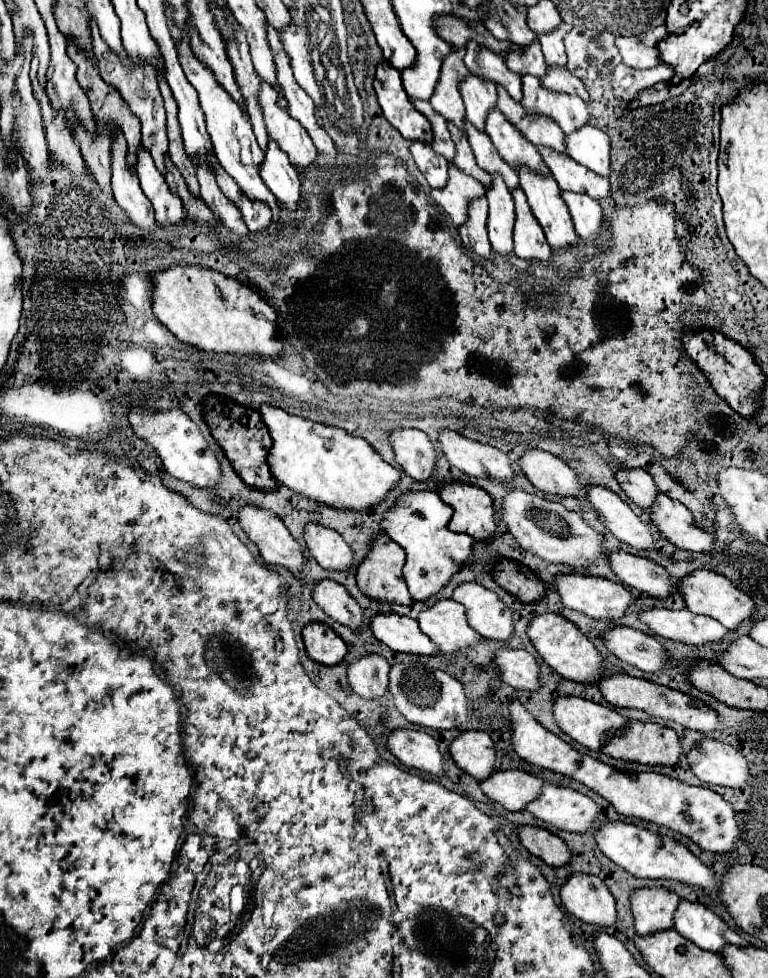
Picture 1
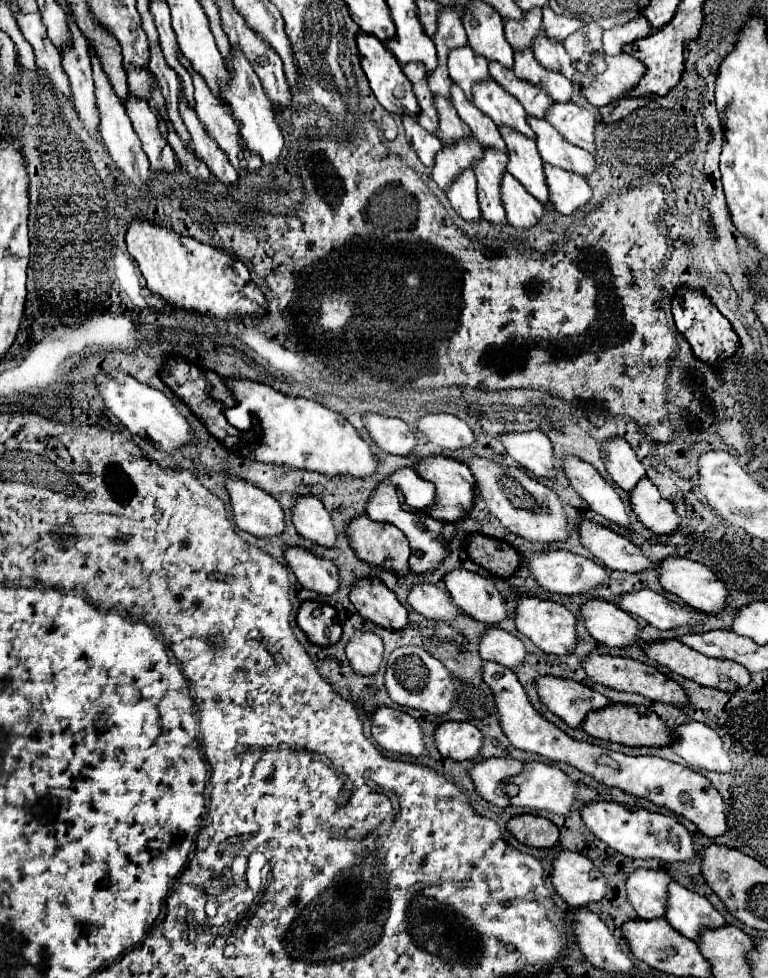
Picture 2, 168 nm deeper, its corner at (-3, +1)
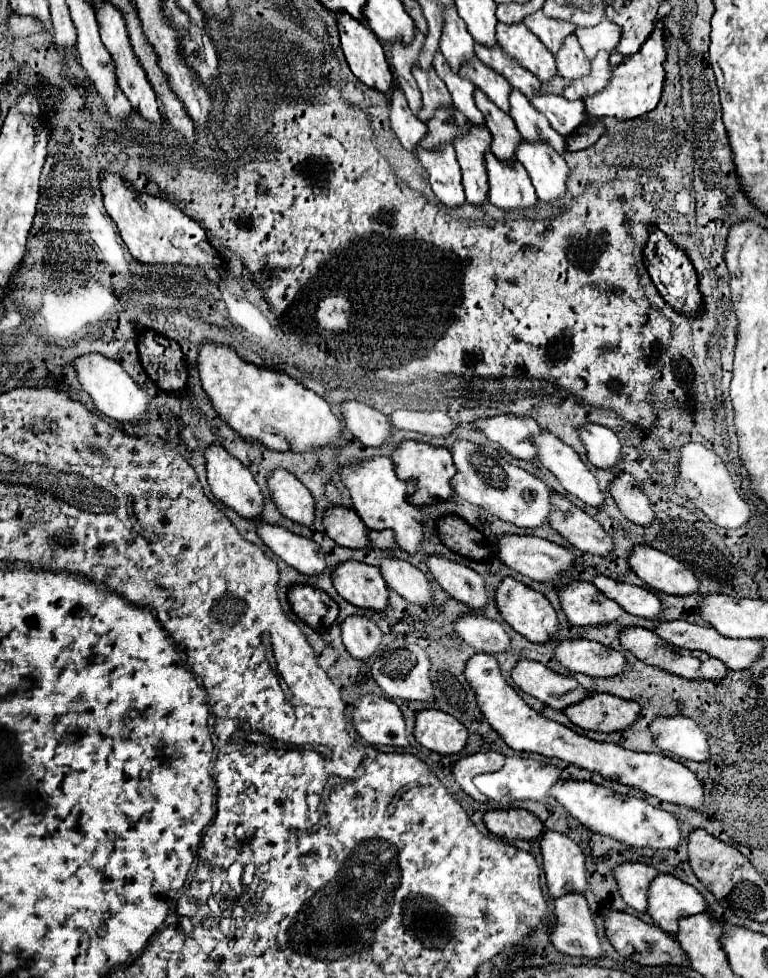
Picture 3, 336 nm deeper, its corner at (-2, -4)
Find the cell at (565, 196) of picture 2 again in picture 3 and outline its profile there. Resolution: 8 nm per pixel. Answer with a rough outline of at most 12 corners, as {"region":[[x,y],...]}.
{"region":[[522,141],[518,161],[540,201],[564,199],[570,167],[546,143]]}

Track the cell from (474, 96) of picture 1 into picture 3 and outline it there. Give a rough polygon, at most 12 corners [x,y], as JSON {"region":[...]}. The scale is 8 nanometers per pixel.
{"region":[[444,11],[440,51],[454,73],[476,57],[474,39],[456,13]]}

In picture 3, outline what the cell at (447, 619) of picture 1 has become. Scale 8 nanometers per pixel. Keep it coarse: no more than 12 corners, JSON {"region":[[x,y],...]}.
{"region":[[384,559],[386,585],[412,605],[432,605],[432,585],[406,561]]}

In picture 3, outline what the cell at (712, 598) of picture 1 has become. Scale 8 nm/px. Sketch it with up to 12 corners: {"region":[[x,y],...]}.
{"region":[[636,547],[632,571],[656,591],[686,597],[700,581],[658,549]]}

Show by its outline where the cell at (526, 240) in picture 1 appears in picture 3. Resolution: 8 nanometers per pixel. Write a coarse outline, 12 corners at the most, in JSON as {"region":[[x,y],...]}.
{"region":[[486,155],[488,201],[512,211],[538,203],[522,165]]}

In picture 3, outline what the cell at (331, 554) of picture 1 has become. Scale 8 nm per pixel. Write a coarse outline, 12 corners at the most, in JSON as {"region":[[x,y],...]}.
{"region":[[288,471],[268,479],[270,497],[290,521],[312,527],[310,491]]}

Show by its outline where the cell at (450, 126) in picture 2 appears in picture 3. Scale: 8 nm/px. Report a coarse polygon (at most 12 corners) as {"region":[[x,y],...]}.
{"region":[[414,67],[422,93],[420,121],[452,109],[450,93],[434,69]]}

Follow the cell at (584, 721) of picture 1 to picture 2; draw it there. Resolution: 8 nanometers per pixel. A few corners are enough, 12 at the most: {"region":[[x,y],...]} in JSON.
{"region":[[567,678],[535,680],[541,702],[571,728],[609,704]]}

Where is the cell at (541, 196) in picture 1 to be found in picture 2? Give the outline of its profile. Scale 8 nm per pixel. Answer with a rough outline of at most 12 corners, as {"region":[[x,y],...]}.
{"region":[[499,126],[507,172],[551,210],[535,142]]}

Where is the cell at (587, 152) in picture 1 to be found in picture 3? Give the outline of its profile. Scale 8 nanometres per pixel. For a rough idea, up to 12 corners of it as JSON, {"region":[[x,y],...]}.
{"region":[[560,95],[530,101],[552,129],[570,137],[586,121],[584,101]]}

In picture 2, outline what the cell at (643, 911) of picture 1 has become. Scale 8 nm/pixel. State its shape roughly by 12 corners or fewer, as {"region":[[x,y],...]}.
{"region":[[637,868],[627,896],[639,918],[663,918],[671,876]]}

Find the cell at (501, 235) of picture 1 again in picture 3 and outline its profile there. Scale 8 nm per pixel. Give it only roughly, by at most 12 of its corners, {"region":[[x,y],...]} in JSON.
{"region":[[470,127],[454,141],[470,205],[488,201],[492,135]]}

